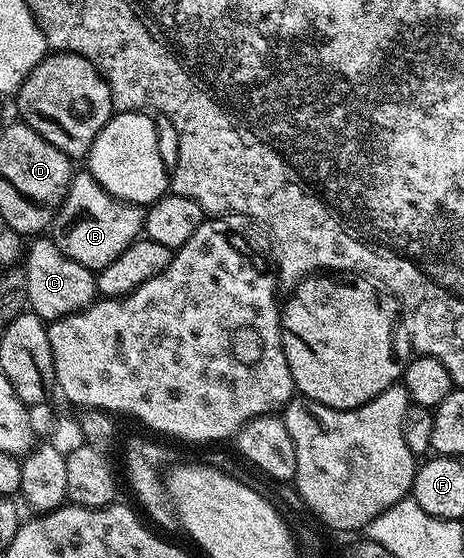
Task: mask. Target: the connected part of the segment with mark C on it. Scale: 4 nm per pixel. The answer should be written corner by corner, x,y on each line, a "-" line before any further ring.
44,238
31,239
24,256
26,302
29,311
35,312
41,320
49,322
89,308
96,299
95,273
80,266
80,262
72,262
72,258
65,256
55,246
53,239
42,239

